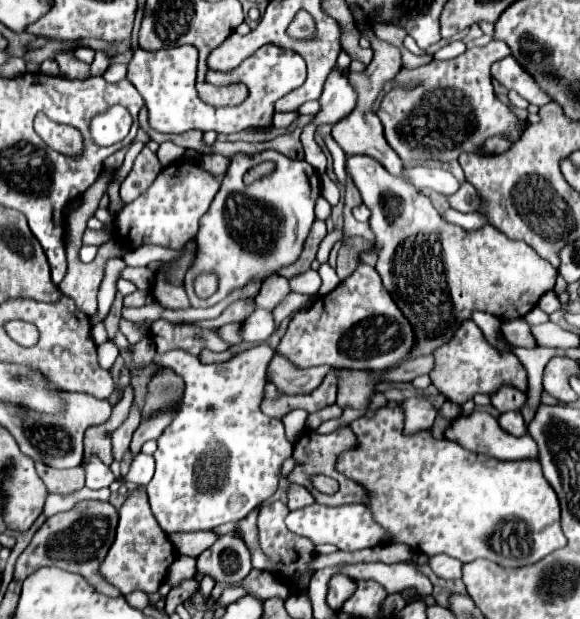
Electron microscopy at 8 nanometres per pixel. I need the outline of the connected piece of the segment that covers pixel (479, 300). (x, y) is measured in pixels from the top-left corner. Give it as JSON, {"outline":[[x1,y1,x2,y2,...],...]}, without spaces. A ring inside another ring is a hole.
{"outline":[[359,154,347,156,345,168,353,184,361,192,363,204,371,210,369,226,375,234,377,256,379,256,375,268,383,280,383,286,387,288,387,292,391,294,403,316,409,320,415,334,413,348,403,362,417,356,433,354,439,346,447,344,453,338,453,332,465,320,471,320,471,314,475,310,493,314,503,322,515,320,525,316,529,310,533,310,539,298,555,288,557,270,545,258,533,252,533,248,529,248,525,242,511,240,489,224,479,230,463,230,461,226,445,222,439,216,439,212,433,208,429,198,409,188,405,180,399,180,393,174,389,174,371,156,359,156]]}

